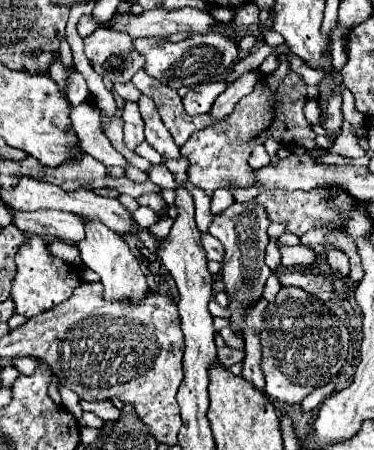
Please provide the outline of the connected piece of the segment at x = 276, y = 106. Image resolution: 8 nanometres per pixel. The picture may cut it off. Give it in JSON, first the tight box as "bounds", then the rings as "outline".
{"bounds":[181,55,315,195],"outline":[[[281,55],[279,69],[261,77],[253,93],[243,97],[225,121],[195,131],[195,135],[183,143],[181,155],[189,161],[189,181],[203,189],[207,195],[213,195],[213,191],[219,187],[229,187],[229,183],[237,187],[249,187],[253,183],[253,169],[249,167],[247,159],[255,145],[265,143],[269,137],[281,145],[289,145],[289,141],[299,143],[303,139],[315,139],[315,133],[303,115],[305,101],[307,93],[303,79],[289,69],[287,57]]]}

